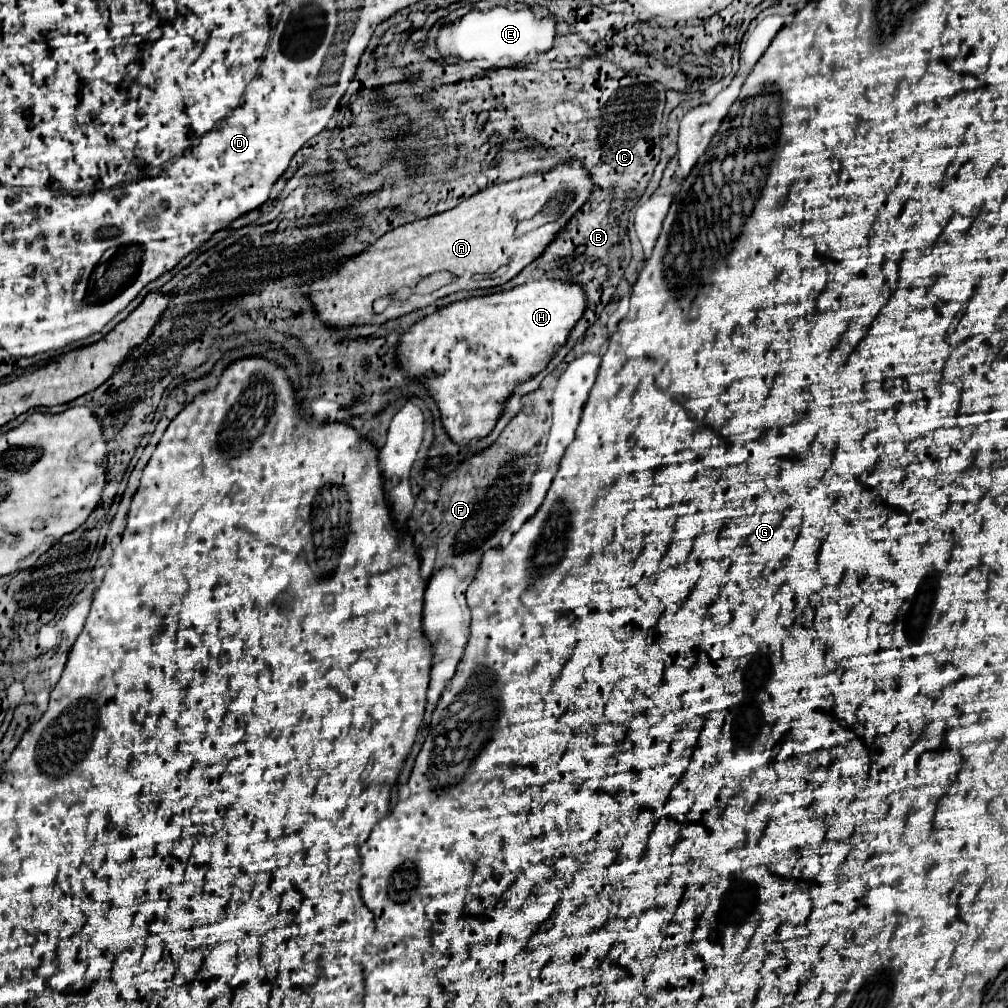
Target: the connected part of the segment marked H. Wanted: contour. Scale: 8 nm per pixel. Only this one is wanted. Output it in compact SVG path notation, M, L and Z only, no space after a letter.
M533 280L513 290L453 302L417 320L399 338L395 358L403 372L411 380L421 382L429 396L437 402L441 422L449 438L459 446L467 446L469 442L491 434L499 416L503 414L503 404L511 398L513 390L545 370L557 350L565 346L585 308L587 296L581 284L573 284L569 280Z

